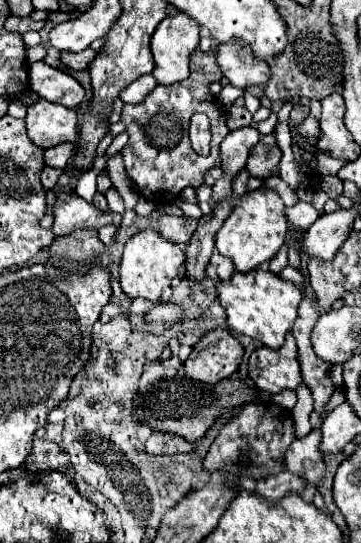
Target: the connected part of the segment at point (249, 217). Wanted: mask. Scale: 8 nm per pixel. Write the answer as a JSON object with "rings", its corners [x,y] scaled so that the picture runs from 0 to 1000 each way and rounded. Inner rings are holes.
{"rings":[[[717,344],[706,352],[684,352],[662,363],[640,396],[623,403],[618,418],[601,429],[601,462],[651,484],[651,495],[668,503],[701,499],[734,484],[745,484],[795,436],[795,403],[784,396],[778,363],[740,344]]]}

